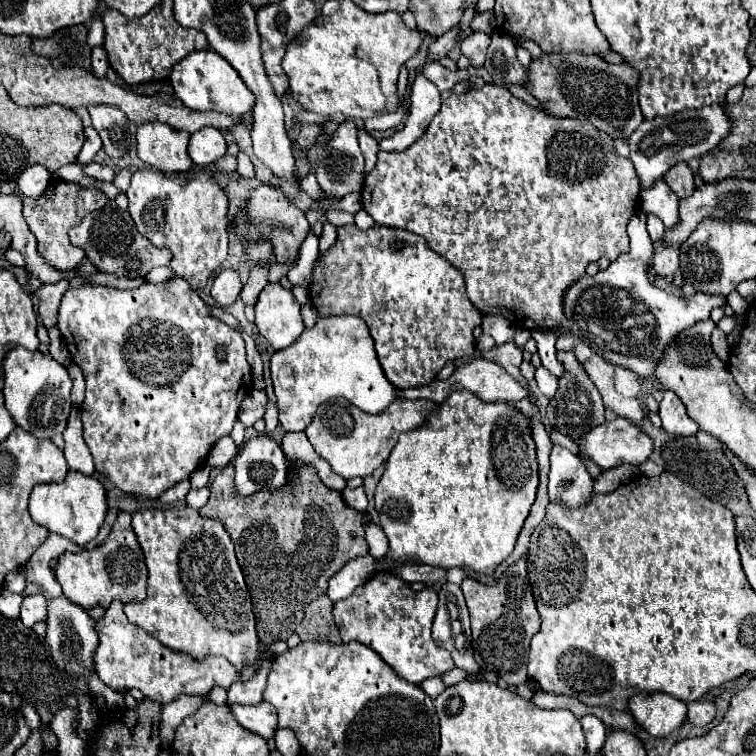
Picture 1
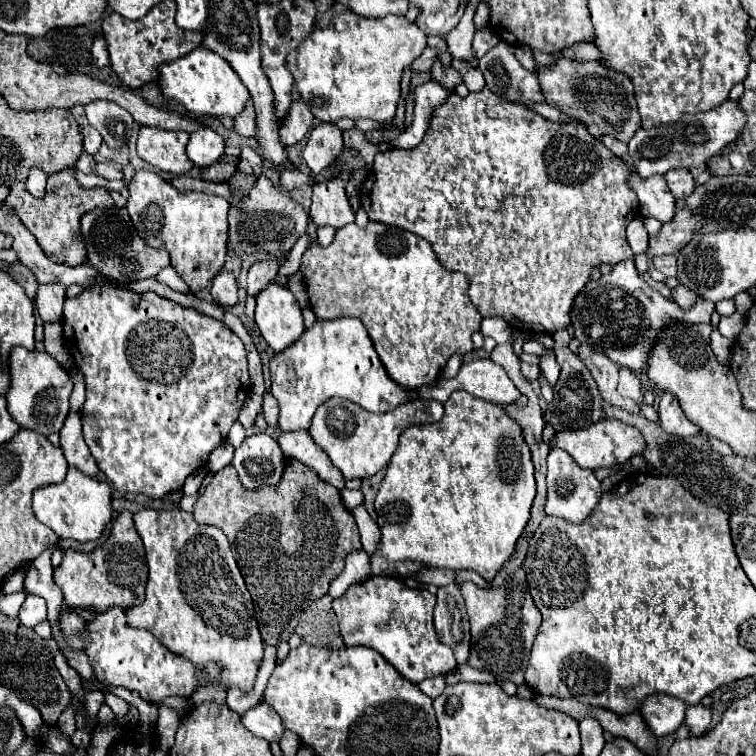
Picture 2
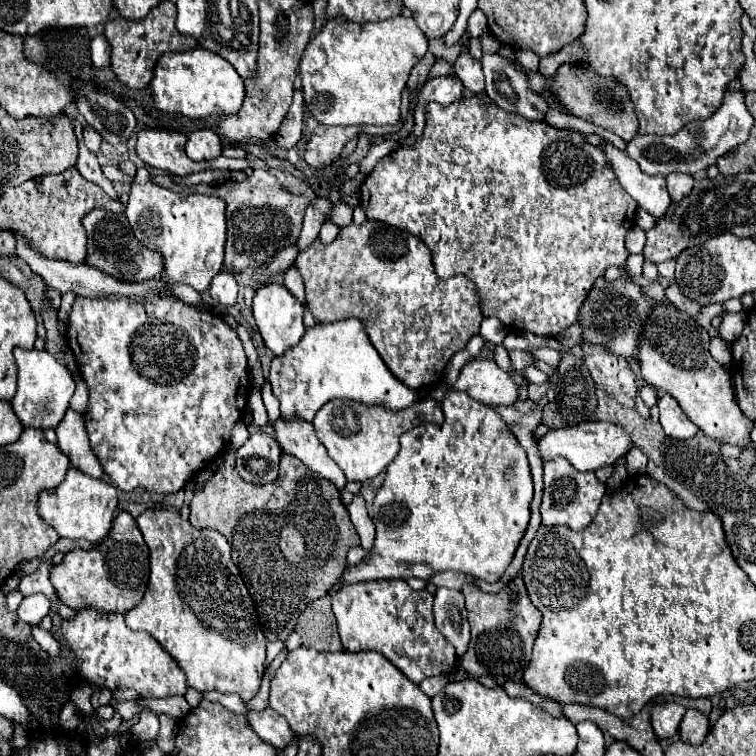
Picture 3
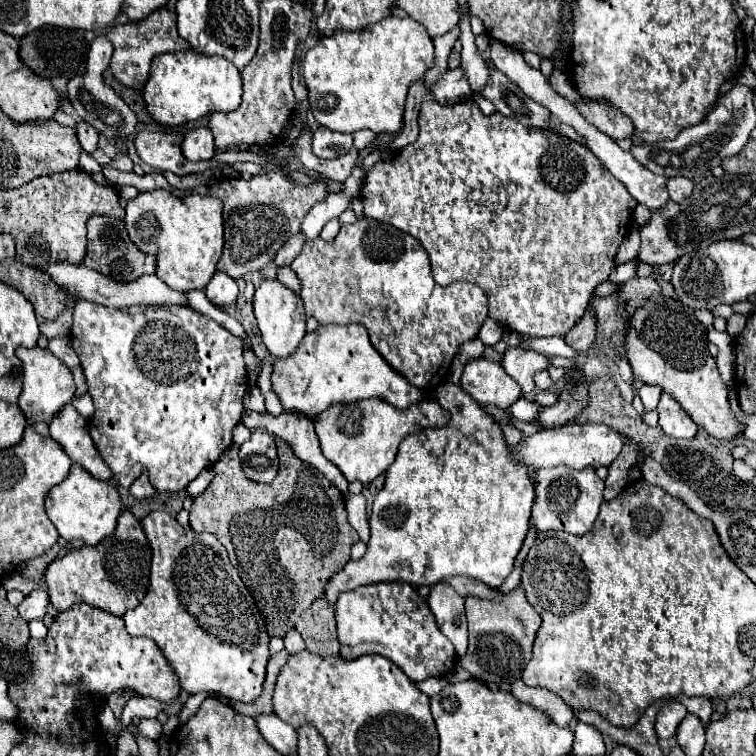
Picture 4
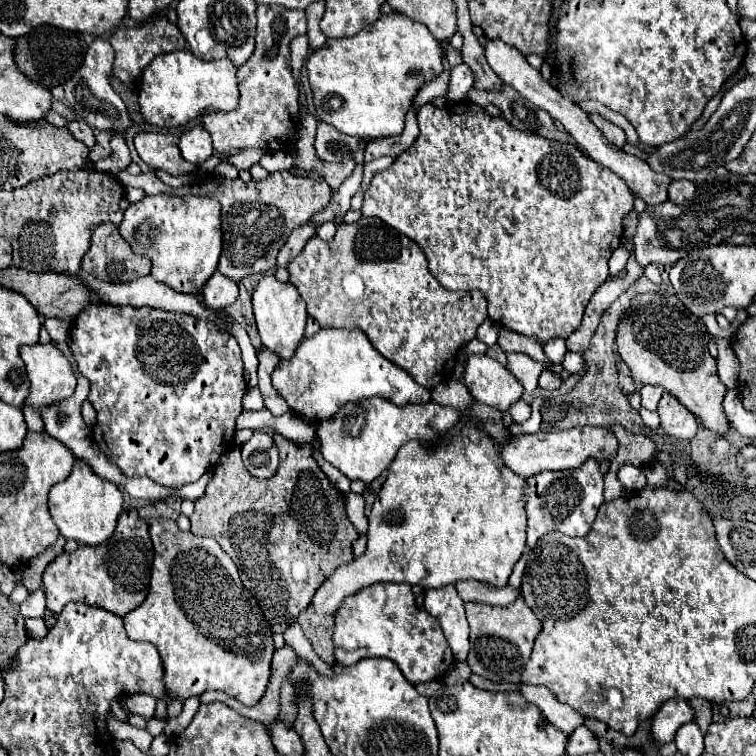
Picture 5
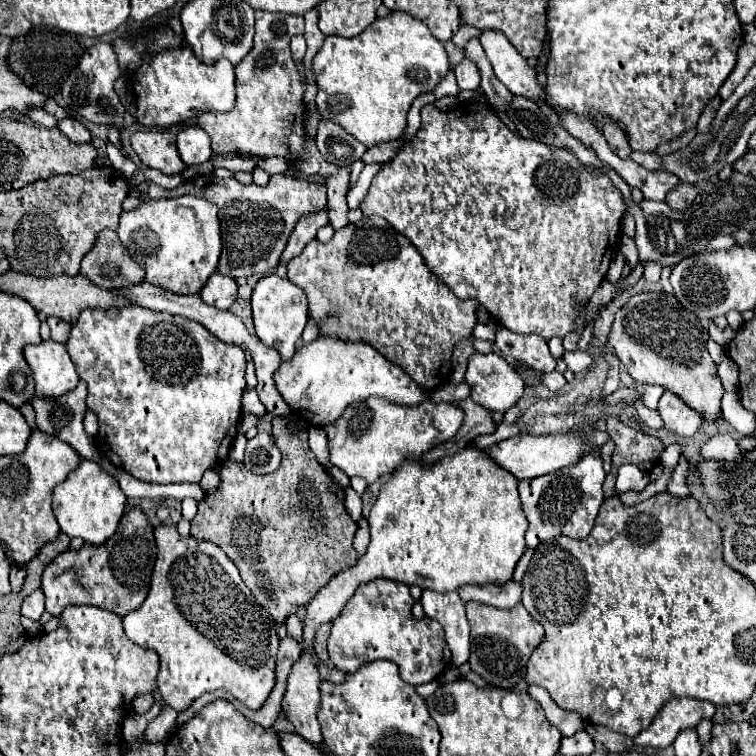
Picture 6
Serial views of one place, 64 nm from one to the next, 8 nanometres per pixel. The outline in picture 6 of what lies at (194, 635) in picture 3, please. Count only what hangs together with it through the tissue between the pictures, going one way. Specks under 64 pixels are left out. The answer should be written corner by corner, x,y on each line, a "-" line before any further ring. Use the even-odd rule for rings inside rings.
160,524
154,528
154,534
158,556
152,572
150,592
140,608
124,616
124,630
134,644
154,648
158,652
158,690
164,702
174,710
184,712
204,692
214,692
216,688
222,688
248,708
262,708
276,682
274,662
278,652
278,636
274,622
258,604
258,600
254,600
250,588
246,588
246,584
240,580
238,568
222,552
222,548
208,540
180,536
174,524

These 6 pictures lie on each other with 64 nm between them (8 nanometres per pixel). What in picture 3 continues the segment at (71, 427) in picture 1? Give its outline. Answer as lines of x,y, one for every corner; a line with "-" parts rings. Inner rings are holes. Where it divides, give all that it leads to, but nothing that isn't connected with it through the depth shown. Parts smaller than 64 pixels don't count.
68,408
64,420
56,428
56,434
58,434
58,448
68,456
74,468
92,478
102,478
104,470
100,462
94,458
94,452
90,448
82,414

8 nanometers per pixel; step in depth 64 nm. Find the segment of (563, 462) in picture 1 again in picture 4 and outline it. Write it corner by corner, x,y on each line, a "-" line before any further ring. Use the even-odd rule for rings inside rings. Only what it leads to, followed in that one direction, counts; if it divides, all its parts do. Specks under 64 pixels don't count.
566,466
540,468
536,500
532,506
532,522
536,524
538,532
564,530
582,536
592,528
598,516
598,508
602,504
602,492
604,492
604,480
596,476
596,470
592,466
584,470
572,470

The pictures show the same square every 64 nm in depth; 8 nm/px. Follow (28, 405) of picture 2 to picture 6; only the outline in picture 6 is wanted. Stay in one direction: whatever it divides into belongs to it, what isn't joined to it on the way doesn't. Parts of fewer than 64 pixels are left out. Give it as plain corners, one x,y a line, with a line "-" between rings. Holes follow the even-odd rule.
48,340
24,348
24,358
36,382
36,396
58,398
68,394
78,384
76,366
64,344

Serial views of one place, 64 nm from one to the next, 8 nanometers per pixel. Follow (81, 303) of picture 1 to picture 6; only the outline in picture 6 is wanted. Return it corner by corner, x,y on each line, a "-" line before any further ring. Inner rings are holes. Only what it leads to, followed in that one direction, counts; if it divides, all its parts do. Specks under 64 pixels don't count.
140,306
84,310
72,324
68,354
88,384
86,404
98,416
96,446
118,468
138,480
158,484
198,484
208,468
228,458
242,416
246,360
242,348
226,344
202,324

